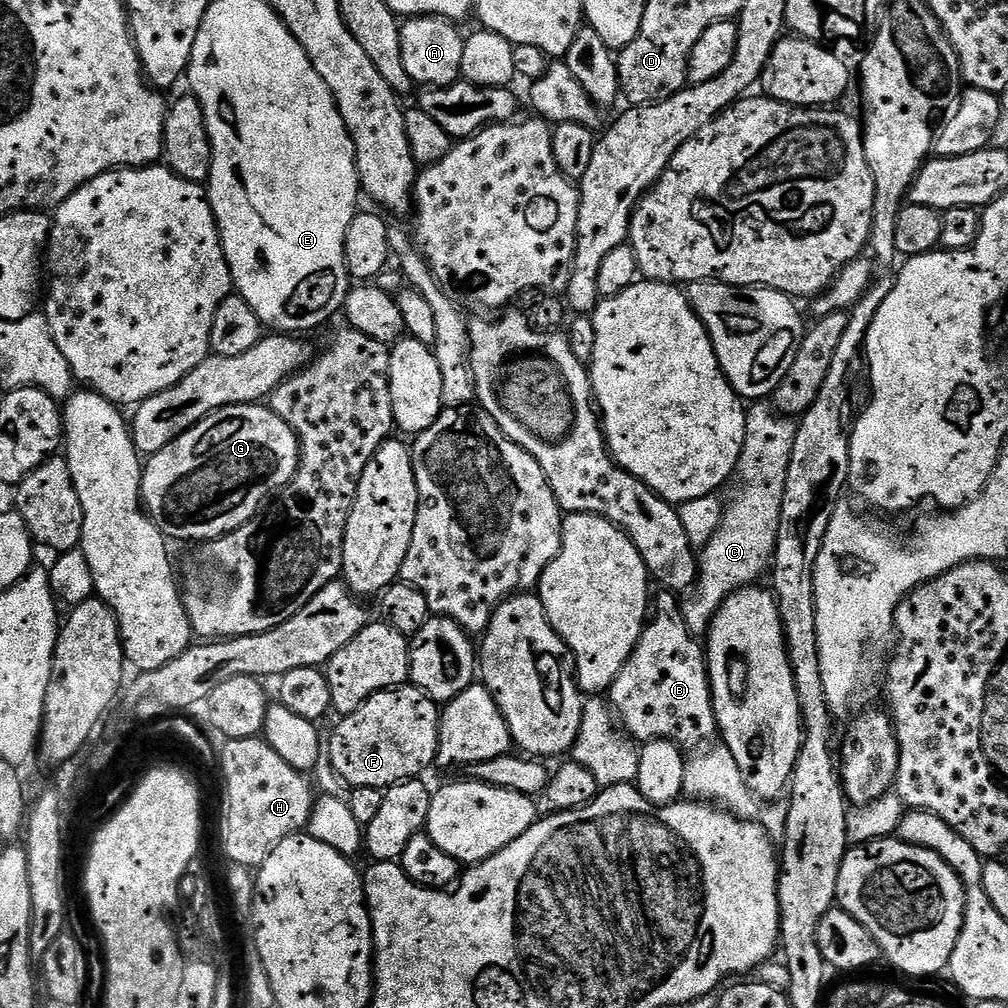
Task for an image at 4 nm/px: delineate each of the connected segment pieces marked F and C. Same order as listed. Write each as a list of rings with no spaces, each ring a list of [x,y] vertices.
[[[415,686],[389,688],[387,692],[379,692],[371,696],[362,707],[343,717],[340,725],[326,740],[326,755],[334,766],[334,770],[352,788],[370,786],[387,790],[403,780],[414,780],[423,777],[428,767],[436,764],[436,755],[440,745],[440,714],[442,708]]]
[[[756,402],[747,409],[748,421],[746,422],[746,438],[744,439],[744,445],[742,446],[742,454],[740,455],[740,464],[736,467],[735,475],[738,479],[735,481],[736,489],[729,494],[728,500],[726,496],[726,503],[722,508],[722,515],[720,518],[720,525],[715,534],[710,538],[708,544],[703,545],[698,552],[698,571],[696,574],[696,582],[694,587],[680,600],[680,609],[682,614],[686,618],[686,626],[692,631],[693,636],[700,638],[707,633],[708,628],[712,625],[712,620],[716,617],[716,612],[722,606],[722,602],[730,594],[734,594],[740,588],[747,588],[755,585],[756,580],[760,575],[769,571],[772,555],[776,553],[776,539],[778,538],[778,522],[780,521],[780,507],[782,506],[782,494],[784,493],[784,487],[786,486],[786,470],[790,466],[790,458],[794,454],[794,438],[796,437],[796,424],[793,423],[789,417],[780,415],[779,412],[773,410],[767,403]]]

